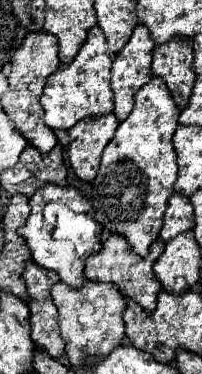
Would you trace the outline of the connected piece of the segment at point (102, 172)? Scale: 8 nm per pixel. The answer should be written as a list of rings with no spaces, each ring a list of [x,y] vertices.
[[[157,76],[151,78],[145,86],[141,86],[135,92],[135,106],[131,114],[119,124],[113,140],[105,146],[101,156],[99,172],[93,180],[93,194],[91,204],[95,208],[95,220],[103,226],[105,232],[117,232],[123,234],[129,240],[129,246],[139,256],[147,256],[147,248],[151,242],[157,240],[161,224],[163,224],[163,212],[167,208],[167,200],[173,194],[173,184],[177,178],[177,162],[175,162],[175,148],[173,148],[173,132],[177,128],[177,116],[179,108],[169,96],[169,88],[165,88],[165,82]]]

